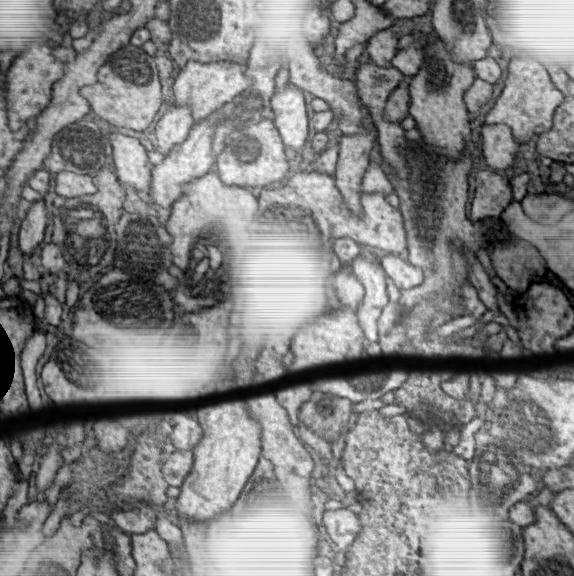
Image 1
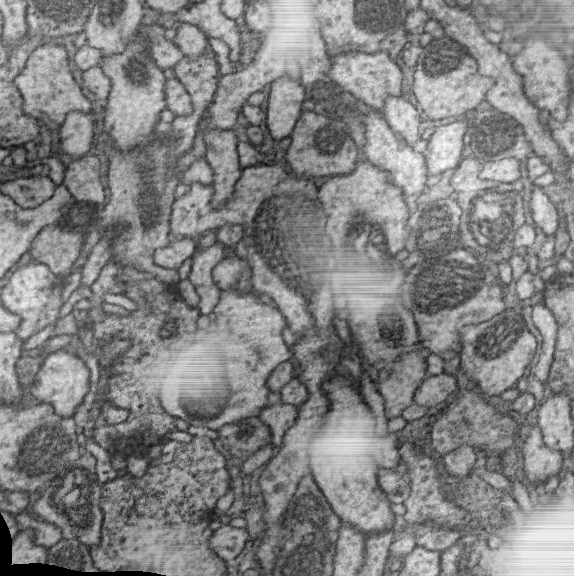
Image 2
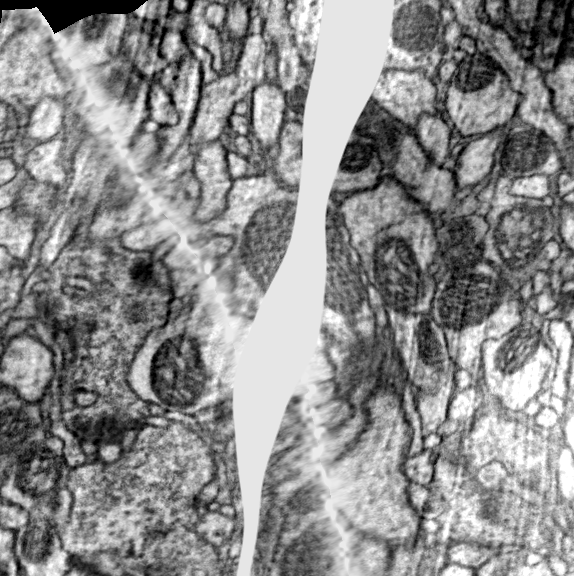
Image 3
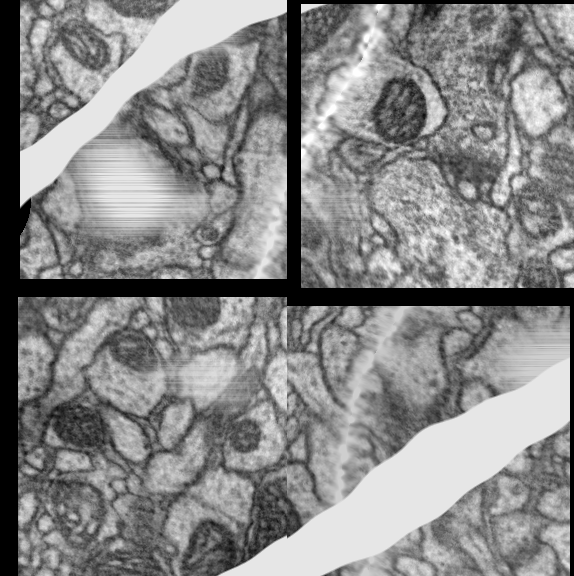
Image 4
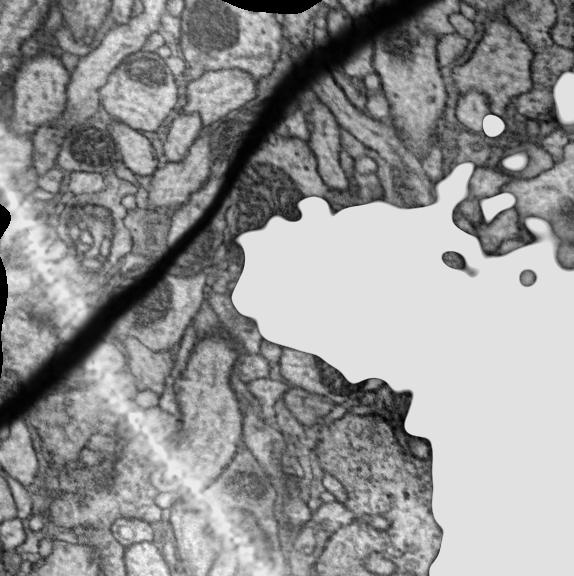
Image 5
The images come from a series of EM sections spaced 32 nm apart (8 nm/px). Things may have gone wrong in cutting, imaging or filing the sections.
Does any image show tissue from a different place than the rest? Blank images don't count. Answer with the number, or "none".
none

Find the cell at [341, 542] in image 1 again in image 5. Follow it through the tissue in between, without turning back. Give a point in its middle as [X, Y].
[332, 516]

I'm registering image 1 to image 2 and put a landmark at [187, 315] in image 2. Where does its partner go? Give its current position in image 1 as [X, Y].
[390, 341]

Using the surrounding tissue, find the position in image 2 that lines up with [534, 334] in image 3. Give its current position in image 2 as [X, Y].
[518, 320]

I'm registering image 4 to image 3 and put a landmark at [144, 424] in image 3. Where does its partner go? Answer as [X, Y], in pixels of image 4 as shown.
[433, 157]

